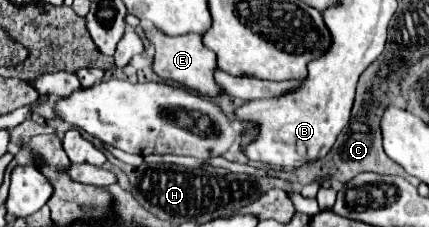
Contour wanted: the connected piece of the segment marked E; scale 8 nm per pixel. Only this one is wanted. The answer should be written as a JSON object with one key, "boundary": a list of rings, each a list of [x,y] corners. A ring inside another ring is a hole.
{"boundary":[[[148,28],[146,30],[146,38],[154,44],[156,54],[154,54],[154,72],[164,78],[164,80],[172,80],[172,82],[180,82],[186,88],[198,92],[198,94],[206,94],[210,98],[218,96],[222,92],[222,88],[214,82],[214,68],[216,68],[216,54],[210,52],[208,48],[204,48],[200,34],[184,34],[184,36],[168,36],[156,28]]]}

